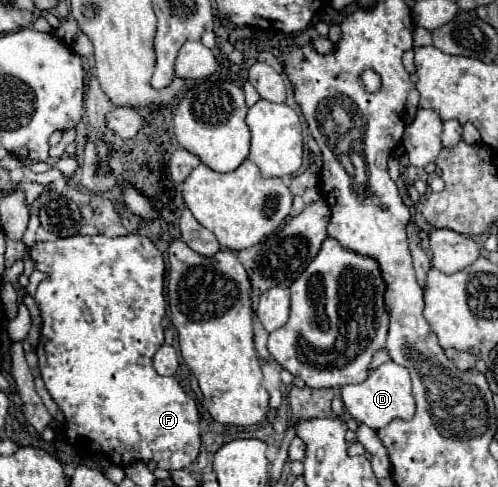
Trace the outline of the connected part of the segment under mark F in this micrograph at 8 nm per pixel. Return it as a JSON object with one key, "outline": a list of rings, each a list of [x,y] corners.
{"outline":[[[103,234],[99,236],[71,236],[71,238],[59,238],[53,242],[37,242],[31,250],[31,258],[35,262],[35,268],[49,274],[49,280],[43,280],[35,292],[35,300],[41,310],[43,318],[43,328],[41,328],[41,338],[39,338],[39,368],[41,368],[41,378],[45,382],[45,388],[49,390],[51,398],[57,402],[57,406],[65,414],[65,436],[73,446],[87,446],[89,450],[105,454],[113,464],[117,466],[127,466],[135,460],[149,462],[155,460],[159,468],[163,470],[179,470],[187,468],[191,462],[195,462],[201,446],[199,438],[199,410],[195,400],[179,386],[175,378],[161,376],[153,368],[153,356],[163,344],[163,326],[161,320],[165,316],[165,296],[163,296],[163,286],[165,286],[165,262],[161,252],[155,248],[155,244],[139,234],[127,234],[127,236],[117,236],[117,238],[107,238]]]}

